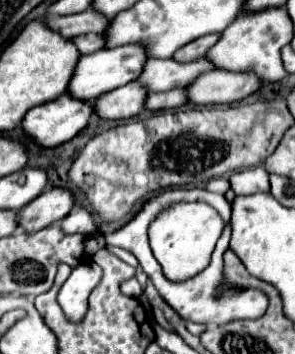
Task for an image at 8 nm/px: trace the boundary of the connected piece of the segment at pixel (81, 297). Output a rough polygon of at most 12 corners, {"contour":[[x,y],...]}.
{"contour":[[81,262],[59,292],[71,322],[87,310],[87,296],[101,280],[95,262]]}

